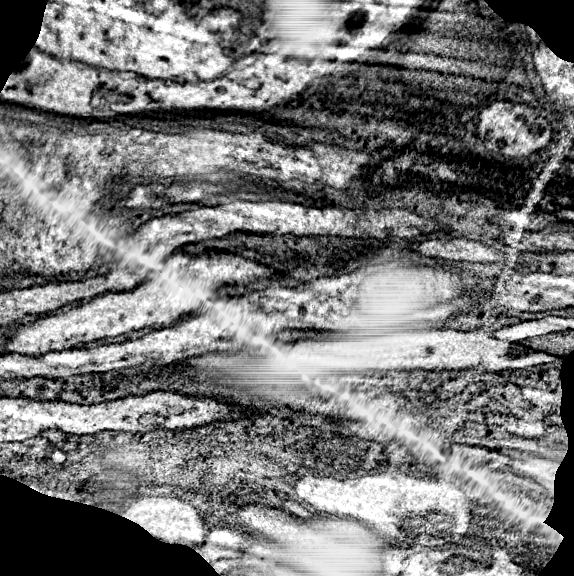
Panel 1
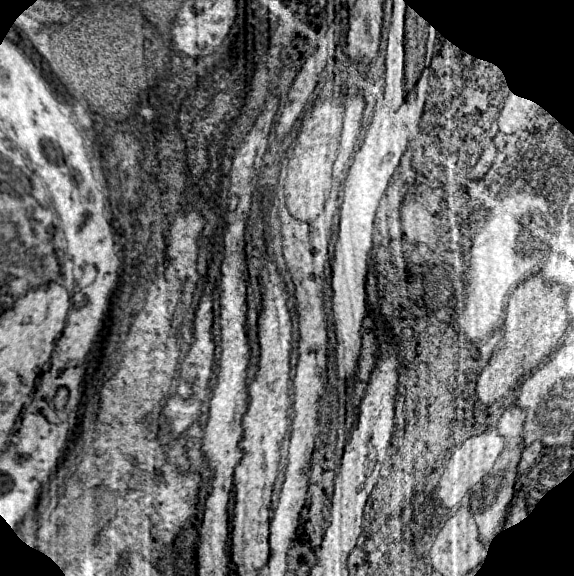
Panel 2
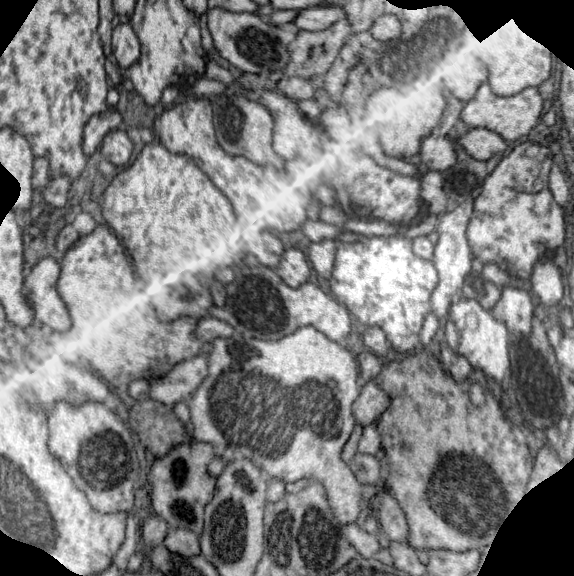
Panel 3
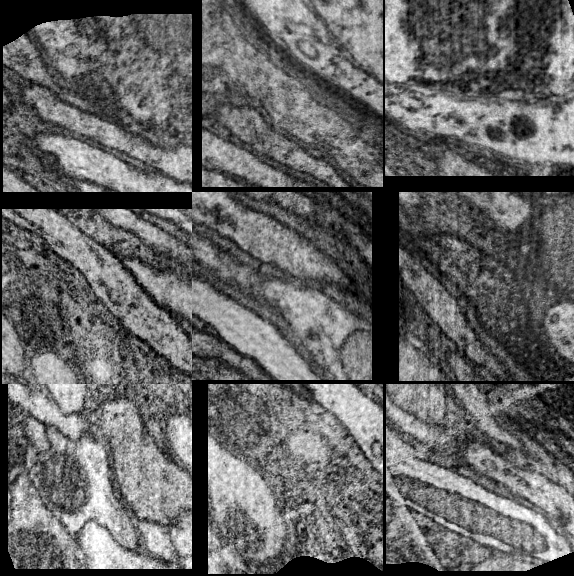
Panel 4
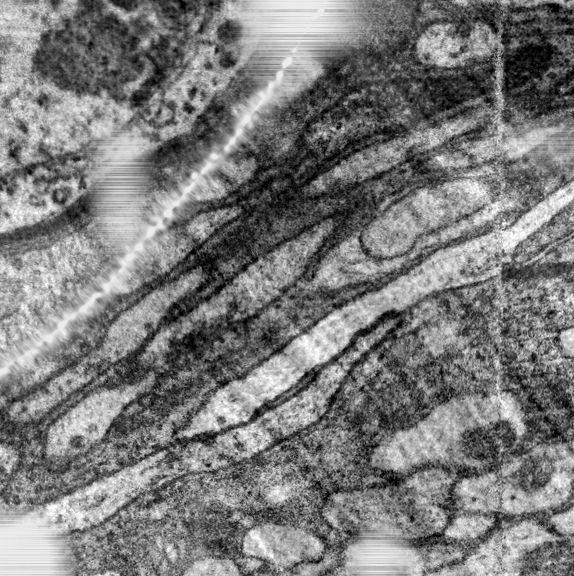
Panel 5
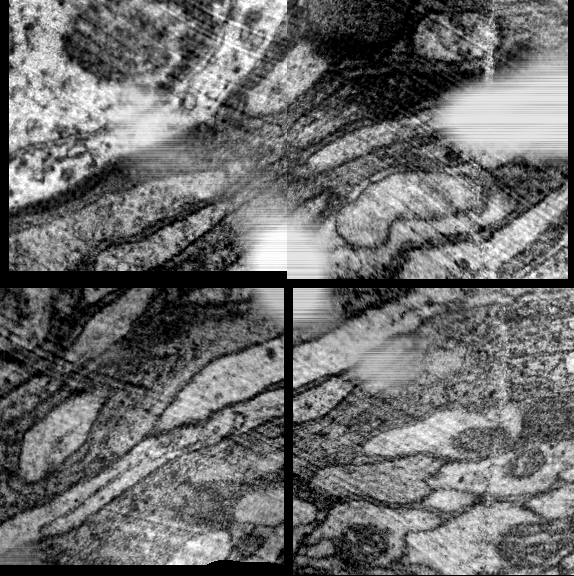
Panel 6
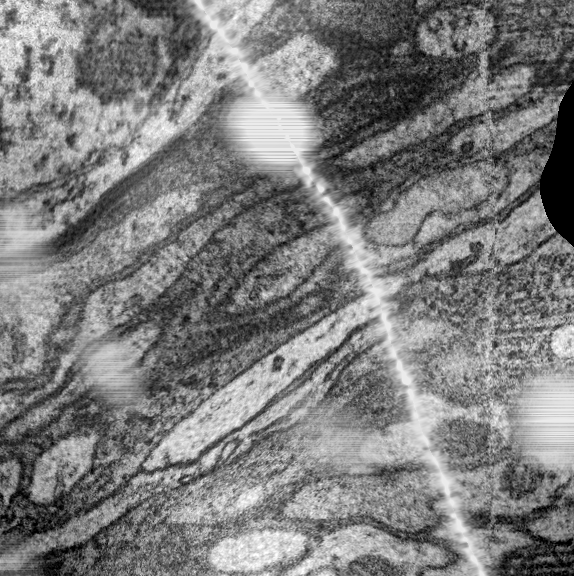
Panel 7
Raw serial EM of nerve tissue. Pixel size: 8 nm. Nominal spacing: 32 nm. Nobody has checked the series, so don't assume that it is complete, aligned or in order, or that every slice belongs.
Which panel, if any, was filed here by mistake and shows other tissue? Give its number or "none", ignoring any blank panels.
3

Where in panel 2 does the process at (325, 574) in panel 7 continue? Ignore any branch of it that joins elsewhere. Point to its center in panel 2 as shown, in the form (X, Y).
(533, 452)

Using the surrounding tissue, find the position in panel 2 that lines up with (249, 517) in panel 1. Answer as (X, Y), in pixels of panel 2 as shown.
(492, 390)

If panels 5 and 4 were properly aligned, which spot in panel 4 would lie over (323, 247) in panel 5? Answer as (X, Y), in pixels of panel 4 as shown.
(330, 290)

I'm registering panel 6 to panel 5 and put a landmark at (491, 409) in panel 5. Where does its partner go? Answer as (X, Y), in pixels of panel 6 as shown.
(492, 415)

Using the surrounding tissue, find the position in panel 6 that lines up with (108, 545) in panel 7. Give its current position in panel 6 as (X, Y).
(110, 518)

